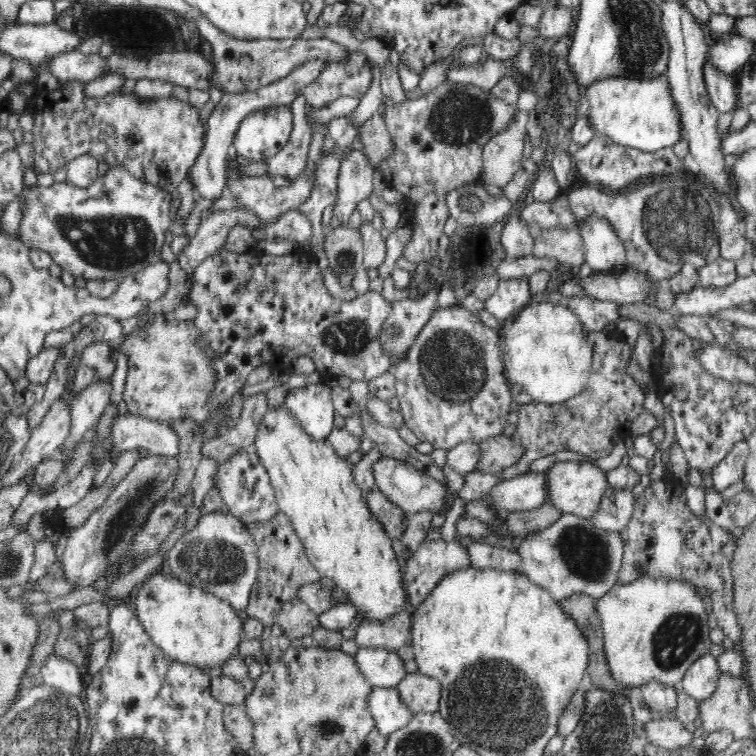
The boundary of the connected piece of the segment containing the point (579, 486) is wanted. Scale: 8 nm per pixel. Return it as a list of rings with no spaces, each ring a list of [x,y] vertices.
[[[568,460],[555,462],[546,473],[548,501],[562,513],[593,518],[607,489],[606,475],[602,469],[590,462]]]

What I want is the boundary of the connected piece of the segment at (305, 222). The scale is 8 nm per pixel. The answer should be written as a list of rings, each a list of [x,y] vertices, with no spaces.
[[[290,210],[272,224],[264,227],[252,227],[255,240],[276,240],[288,238],[298,242],[312,239],[313,226],[310,219],[300,210]]]

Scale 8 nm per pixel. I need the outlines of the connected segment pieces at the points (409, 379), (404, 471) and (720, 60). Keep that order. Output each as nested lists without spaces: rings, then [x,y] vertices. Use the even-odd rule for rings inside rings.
[[[453,304],[433,313],[430,321],[418,334],[414,346],[406,353],[406,358],[402,358],[392,369],[395,376],[397,399],[399,400],[397,409],[403,414],[406,426],[421,442],[429,442],[434,449],[448,451],[460,443],[476,442],[479,444],[485,439],[503,435],[506,416],[510,412],[510,403],[516,392],[505,378],[502,351],[502,341],[498,332],[483,324],[476,312],[465,310],[463,307]],[[446,330],[458,330],[458,332],[462,330],[464,334],[468,334],[470,338],[474,338],[482,346],[484,362],[488,368],[486,370],[488,378],[486,378],[484,388],[480,390],[480,394],[472,402],[456,404],[456,402],[440,400],[432,392],[428,392],[428,388],[420,376],[420,352],[422,352],[424,344],[428,340],[432,340],[436,334],[446,332]]]
[[[382,456],[380,460],[374,462],[373,469],[376,489],[411,516],[422,510],[435,513],[444,508],[446,487],[435,478],[420,472],[416,467]]]
[[[731,33],[730,37],[723,40],[712,37],[709,48],[711,63],[726,76],[733,78],[744,64],[748,63],[754,54],[754,41],[742,35]]]

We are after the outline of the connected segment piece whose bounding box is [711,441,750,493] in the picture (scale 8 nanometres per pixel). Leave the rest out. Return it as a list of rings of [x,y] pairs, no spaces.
[[[747,441],[734,444],[732,451],[721,460],[711,472],[712,486],[719,493],[725,488],[743,480],[745,462],[749,455]]]

